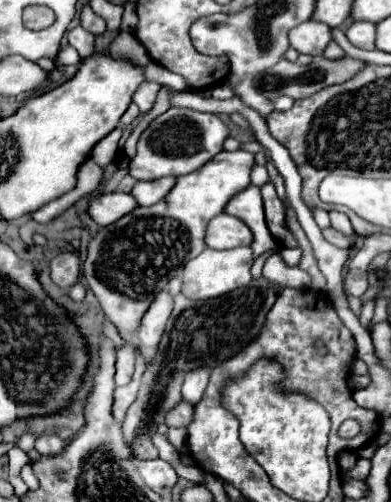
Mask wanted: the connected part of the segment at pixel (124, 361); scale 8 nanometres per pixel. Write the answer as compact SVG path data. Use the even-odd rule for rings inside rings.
M128 342L126 348L116 352L116 386L126 386L134 372L134 348Z

